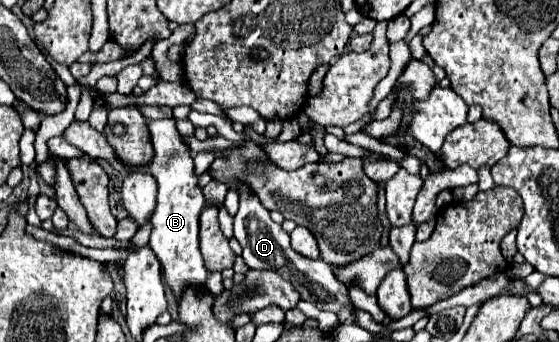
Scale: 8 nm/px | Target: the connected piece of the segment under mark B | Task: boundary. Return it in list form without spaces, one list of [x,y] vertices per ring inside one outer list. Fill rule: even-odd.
[[[149,119],[147,121],[151,141],[155,147],[155,157],[149,165],[149,173],[157,179],[157,209],[151,217],[151,239],[149,247],[155,251],[161,261],[161,269],[165,271],[165,279],[173,293],[179,297],[181,291],[189,285],[203,287],[207,279],[207,271],[203,265],[203,257],[199,253],[197,237],[199,237],[199,215],[203,211],[205,199],[199,187],[199,177],[193,167],[193,157],[189,155],[189,145],[183,141],[181,133],[175,127],[175,119]]]

